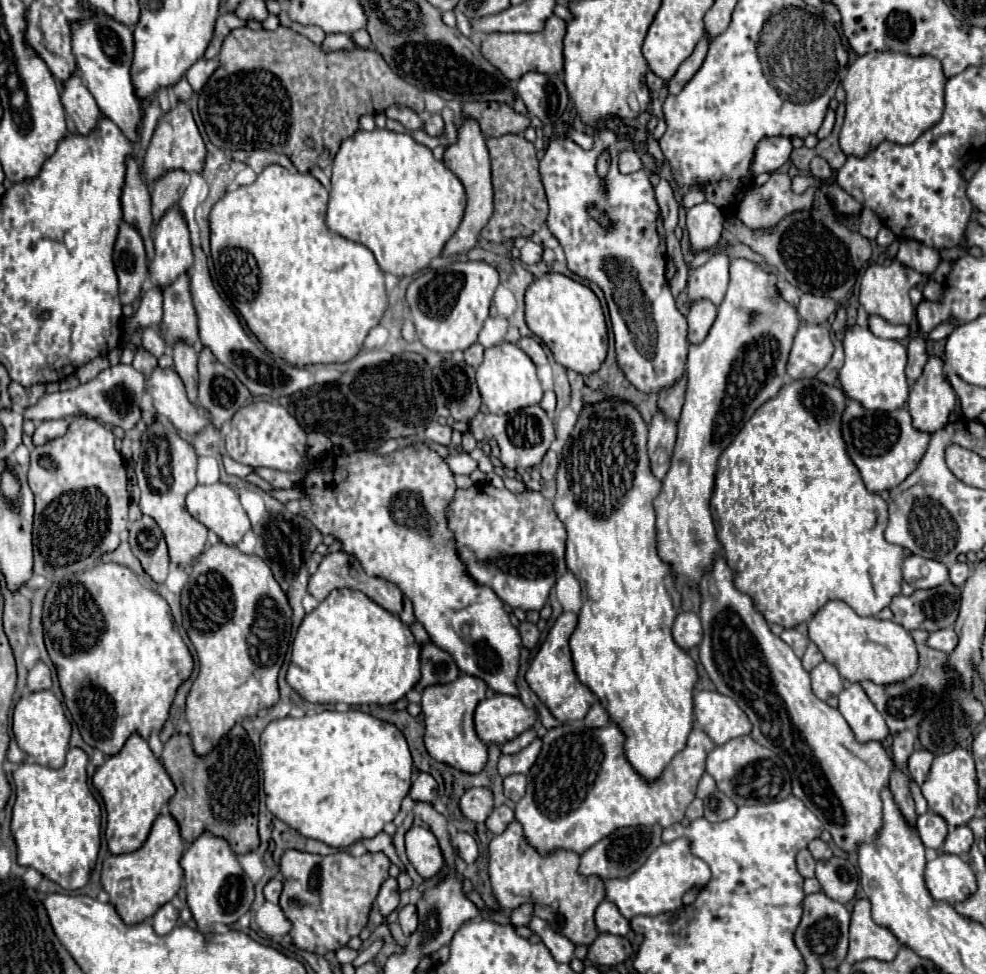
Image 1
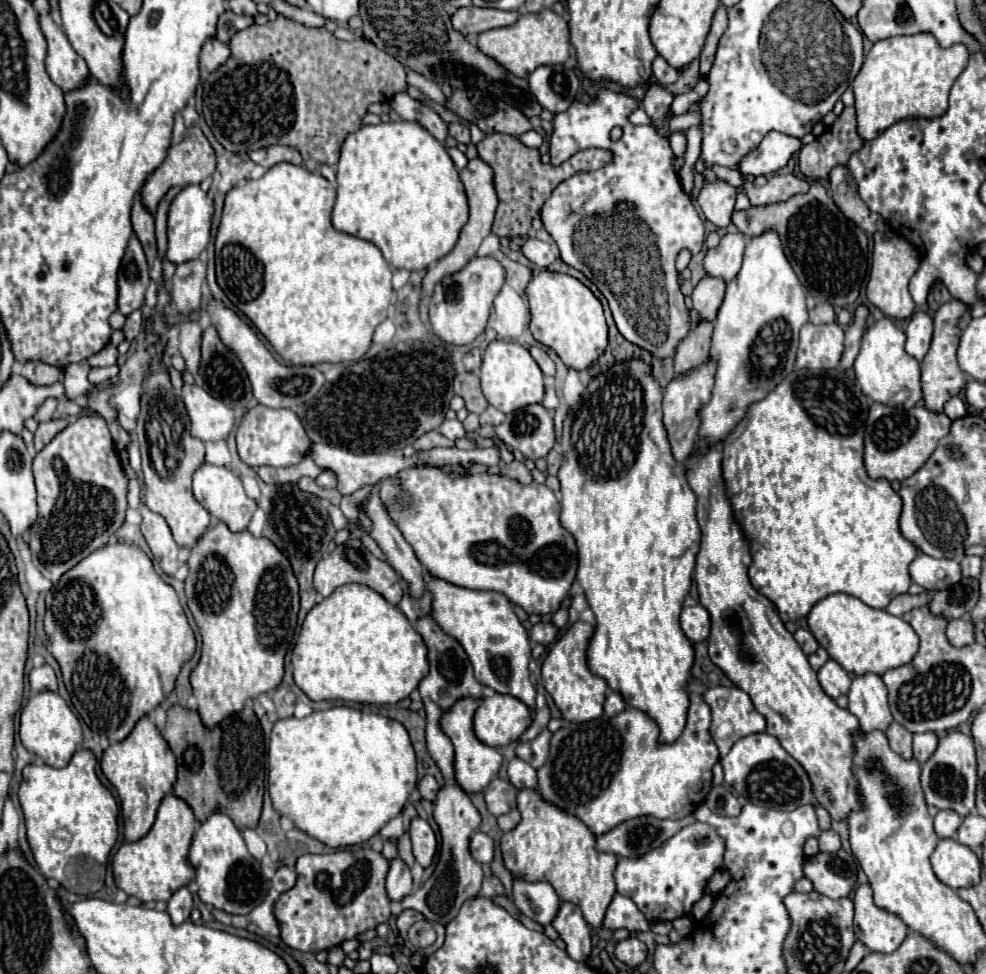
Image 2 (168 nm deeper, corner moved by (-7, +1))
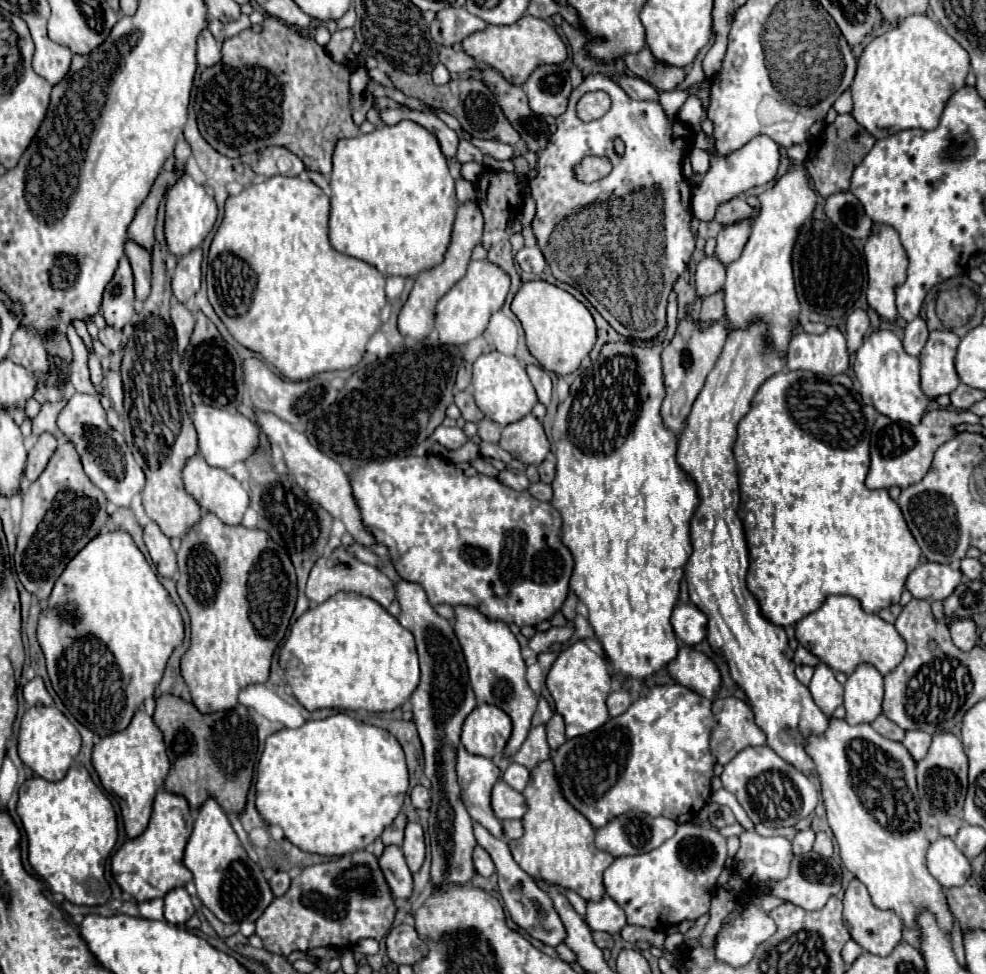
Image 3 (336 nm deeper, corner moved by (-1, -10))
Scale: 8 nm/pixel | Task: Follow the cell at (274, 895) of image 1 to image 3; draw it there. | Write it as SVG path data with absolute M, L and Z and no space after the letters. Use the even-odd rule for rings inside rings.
M275 872L273 878L269 880L273 896L283 896L289 890L289 882L291 882L291 876L287 872Z

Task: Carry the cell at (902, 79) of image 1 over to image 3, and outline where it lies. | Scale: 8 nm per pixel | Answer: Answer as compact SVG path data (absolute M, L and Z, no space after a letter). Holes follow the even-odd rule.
M911 16L897 28L877 36L861 54L851 84L851 116L875 138L887 138L899 130L933 130L949 96L965 86L969 72L967 52L931 18Z

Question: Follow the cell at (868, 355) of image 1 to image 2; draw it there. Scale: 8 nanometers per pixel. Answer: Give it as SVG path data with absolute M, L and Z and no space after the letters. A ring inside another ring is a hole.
M889 317L875 321L865 331L865 335L861 339L861 351L855 359L853 369L855 369L855 377L857 377L861 391L877 403L885 403L885 405L897 407L897 409L911 409L923 397L919 361L913 359L911 355L907 355L905 333Z

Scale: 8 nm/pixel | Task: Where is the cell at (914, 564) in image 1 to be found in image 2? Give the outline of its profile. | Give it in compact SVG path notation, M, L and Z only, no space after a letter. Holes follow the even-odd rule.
M919 553L909 565L911 579L927 591L939 591L959 583L961 567L953 559L933 559L925 553Z

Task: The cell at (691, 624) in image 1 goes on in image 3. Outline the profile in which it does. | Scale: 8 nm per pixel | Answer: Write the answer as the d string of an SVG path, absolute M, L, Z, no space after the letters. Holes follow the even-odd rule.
M693 604L675 606L673 616L671 616L671 624L673 624L675 636L685 646L697 646L707 636L707 618Z

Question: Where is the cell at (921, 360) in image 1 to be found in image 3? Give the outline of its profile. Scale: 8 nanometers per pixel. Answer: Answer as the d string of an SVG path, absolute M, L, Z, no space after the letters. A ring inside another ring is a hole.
M915 318L913 322L909 322L905 326L905 334L903 334L905 352L911 356L919 356L927 342L927 334L929 334L929 330L927 330L923 318Z

